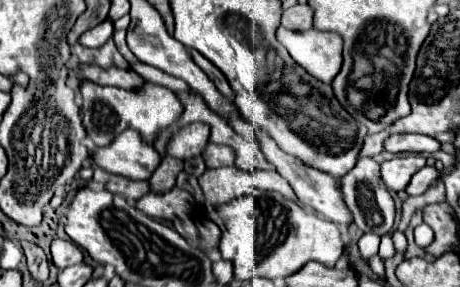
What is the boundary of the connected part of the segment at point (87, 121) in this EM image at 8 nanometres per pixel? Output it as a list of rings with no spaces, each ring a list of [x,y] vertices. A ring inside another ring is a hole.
[[[83,82],[79,86],[79,92],[81,92],[83,126],[95,146],[109,146],[127,128],[139,132],[143,142],[153,146],[157,134],[175,124],[183,114],[181,100],[171,90],[157,84],[145,84],[145,90],[129,92],[115,86],[97,86],[93,82]]]

